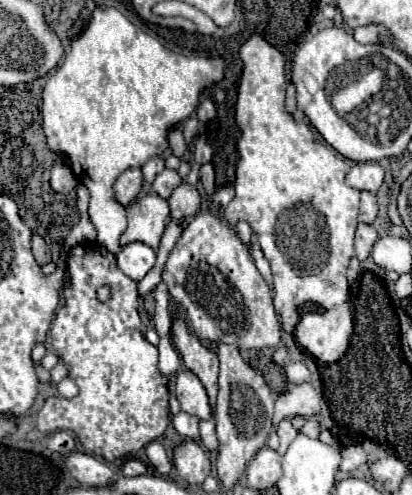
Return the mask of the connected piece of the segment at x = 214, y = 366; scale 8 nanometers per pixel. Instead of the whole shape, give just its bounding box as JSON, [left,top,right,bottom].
[171,311,219,405]

